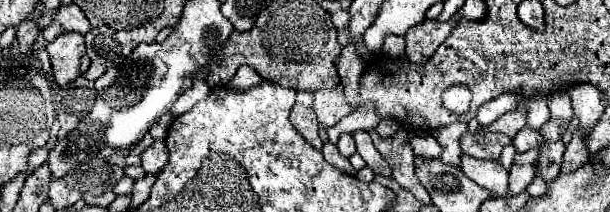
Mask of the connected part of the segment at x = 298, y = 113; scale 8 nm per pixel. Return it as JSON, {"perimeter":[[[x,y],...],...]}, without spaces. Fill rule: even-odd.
{"perimeter":[[[296,103],[290,111],[290,123],[304,139],[308,139],[310,145],[314,145],[316,149],[322,149],[322,139],[318,137],[318,119],[311,108],[302,107]]]}

